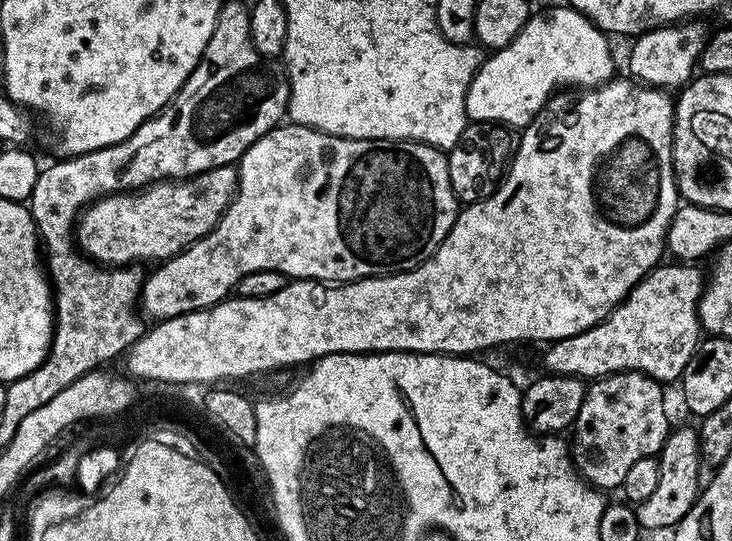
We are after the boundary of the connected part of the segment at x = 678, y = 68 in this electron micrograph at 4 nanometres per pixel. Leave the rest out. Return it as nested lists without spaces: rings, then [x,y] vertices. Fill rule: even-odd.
[[[689,18],[640,33],[631,41],[632,49],[628,52],[631,79],[661,90],[683,89],[684,85],[693,79],[700,63],[700,55],[710,35],[710,28],[707,28],[704,22],[700,18]]]

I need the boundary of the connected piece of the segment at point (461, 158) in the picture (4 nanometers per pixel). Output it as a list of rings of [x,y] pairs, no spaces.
[[[487,118],[470,122],[462,130],[458,142],[447,149],[450,186],[461,205],[477,203],[485,196],[492,196],[500,187],[514,155],[514,132],[511,127],[494,124]]]

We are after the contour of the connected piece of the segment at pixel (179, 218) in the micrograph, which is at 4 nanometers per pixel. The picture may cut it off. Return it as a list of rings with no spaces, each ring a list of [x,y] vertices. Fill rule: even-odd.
[[[233,165],[218,166],[214,170],[206,170],[199,172],[196,176],[189,176],[187,180],[177,180],[172,182],[161,182],[158,184],[150,184],[146,188],[133,190],[130,192],[117,192],[115,196],[104,196],[100,200],[93,200],[91,204],[85,207],[84,211],[80,213],[74,225],[74,239],[81,252],[85,256],[91,258],[93,261],[99,262],[104,266],[132,266],[137,262],[136,260],[152,260],[151,262],[163,262],[169,260],[171,256],[177,256],[179,252],[183,252],[185,248],[190,247],[195,240],[200,240],[208,234],[208,231],[216,226],[216,223],[224,216],[224,211],[232,203],[232,197],[236,195],[236,182],[238,179],[238,172]]]

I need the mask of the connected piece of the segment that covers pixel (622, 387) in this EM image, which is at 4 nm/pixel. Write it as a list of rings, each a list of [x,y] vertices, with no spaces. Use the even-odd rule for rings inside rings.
[[[614,372],[587,385],[582,408],[570,429],[570,459],[593,488],[619,489],[638,458],[656,456],[663,448],[670,423],[660,388],[661,381],[641,372]]]

